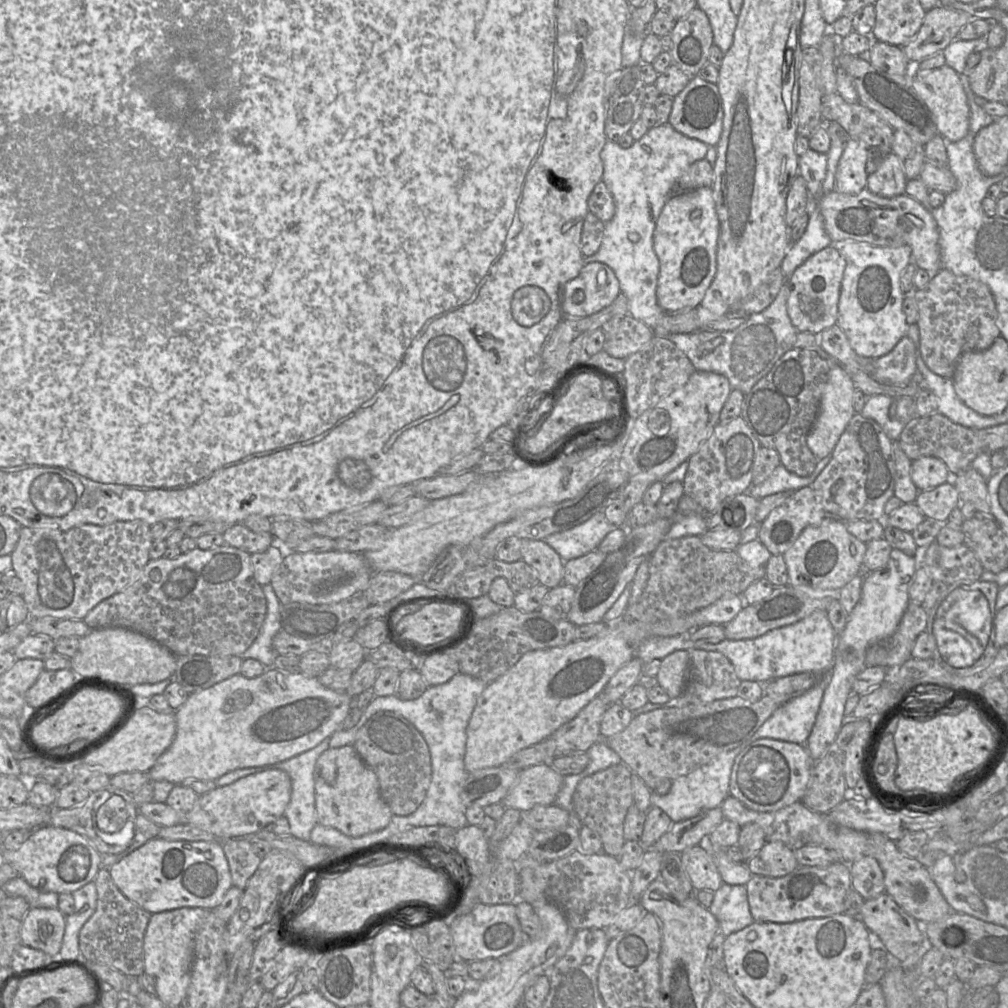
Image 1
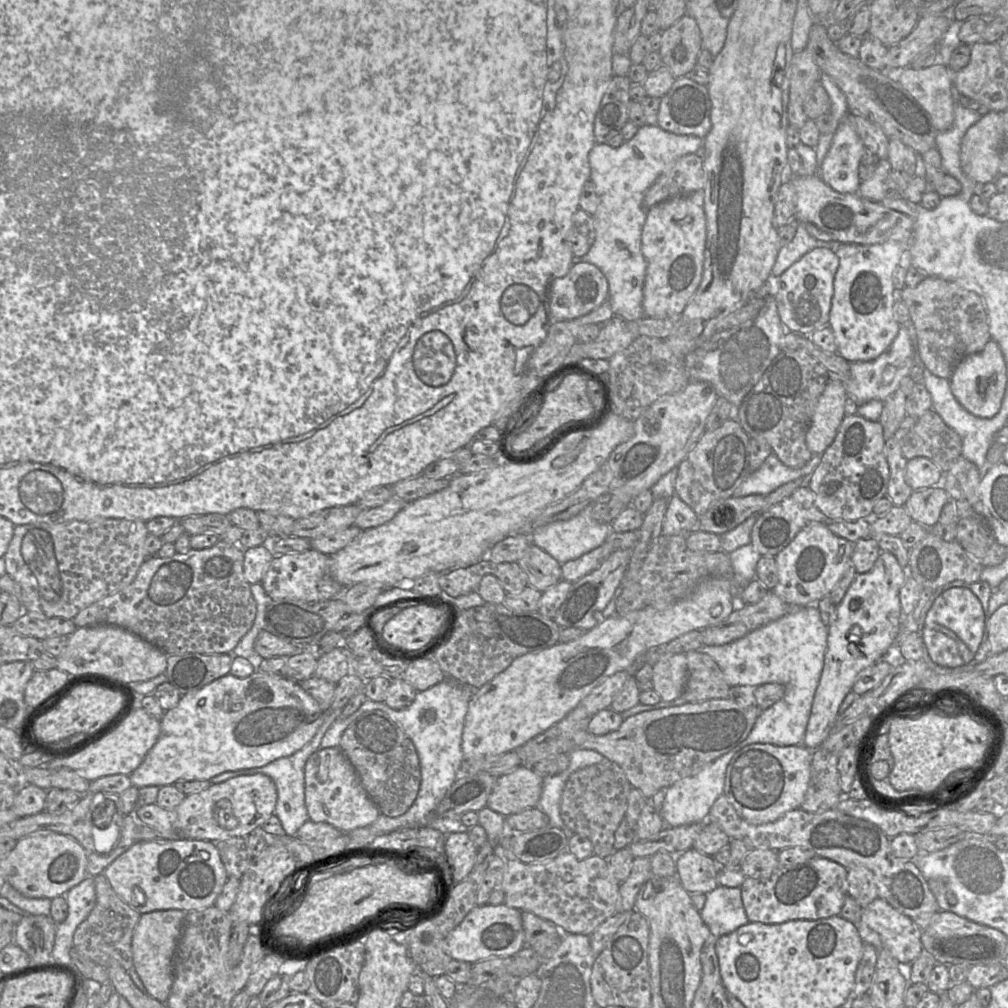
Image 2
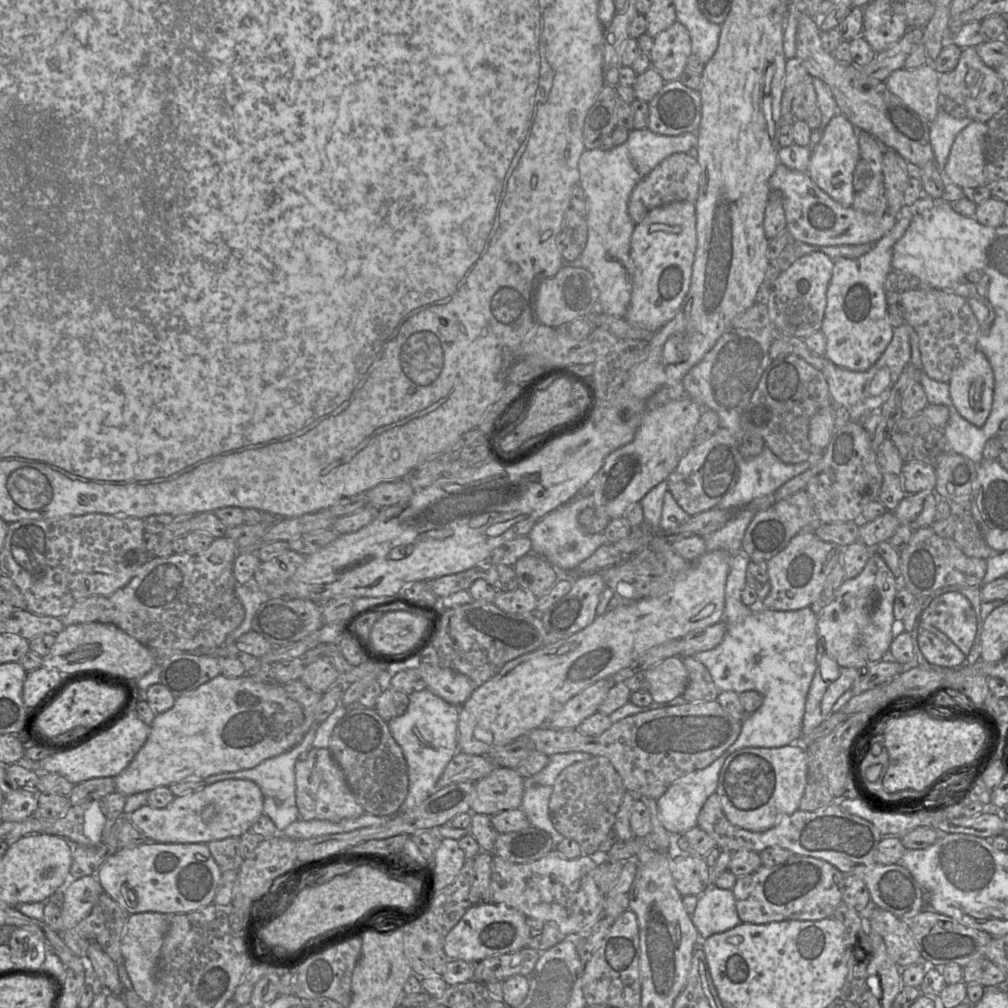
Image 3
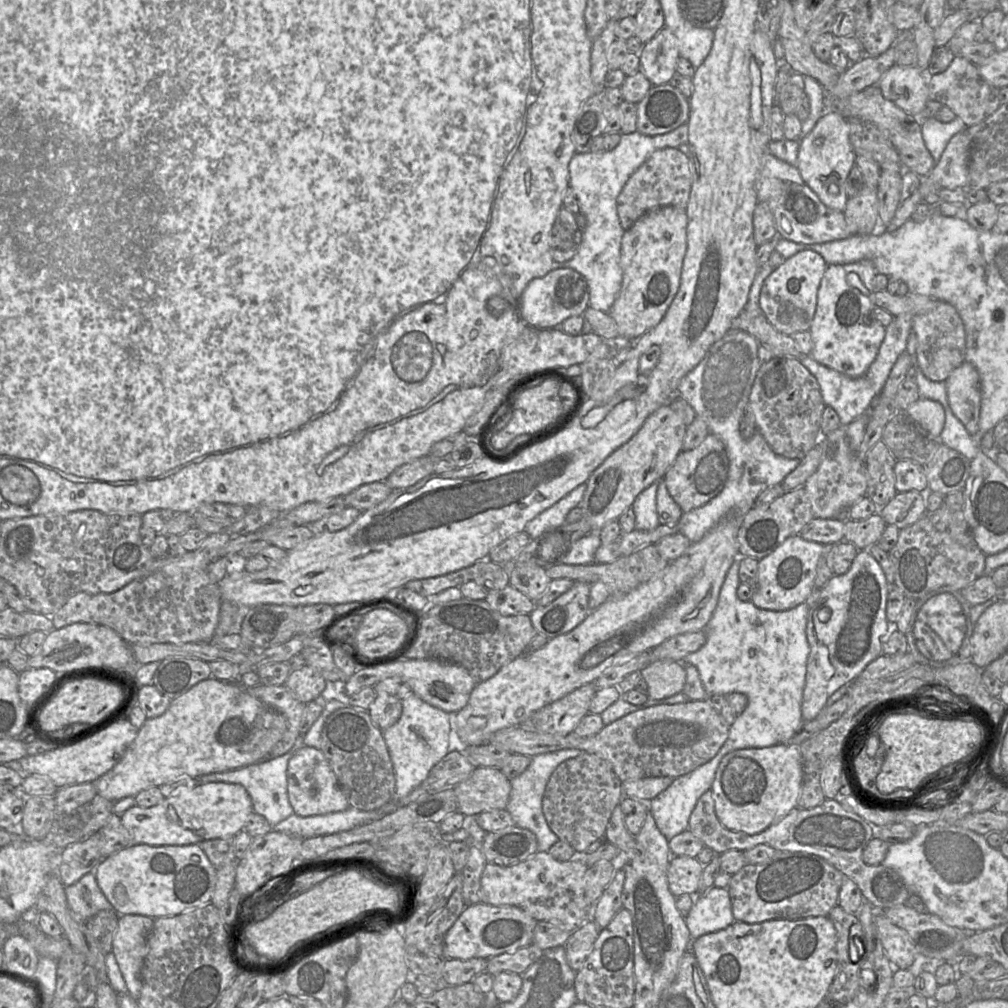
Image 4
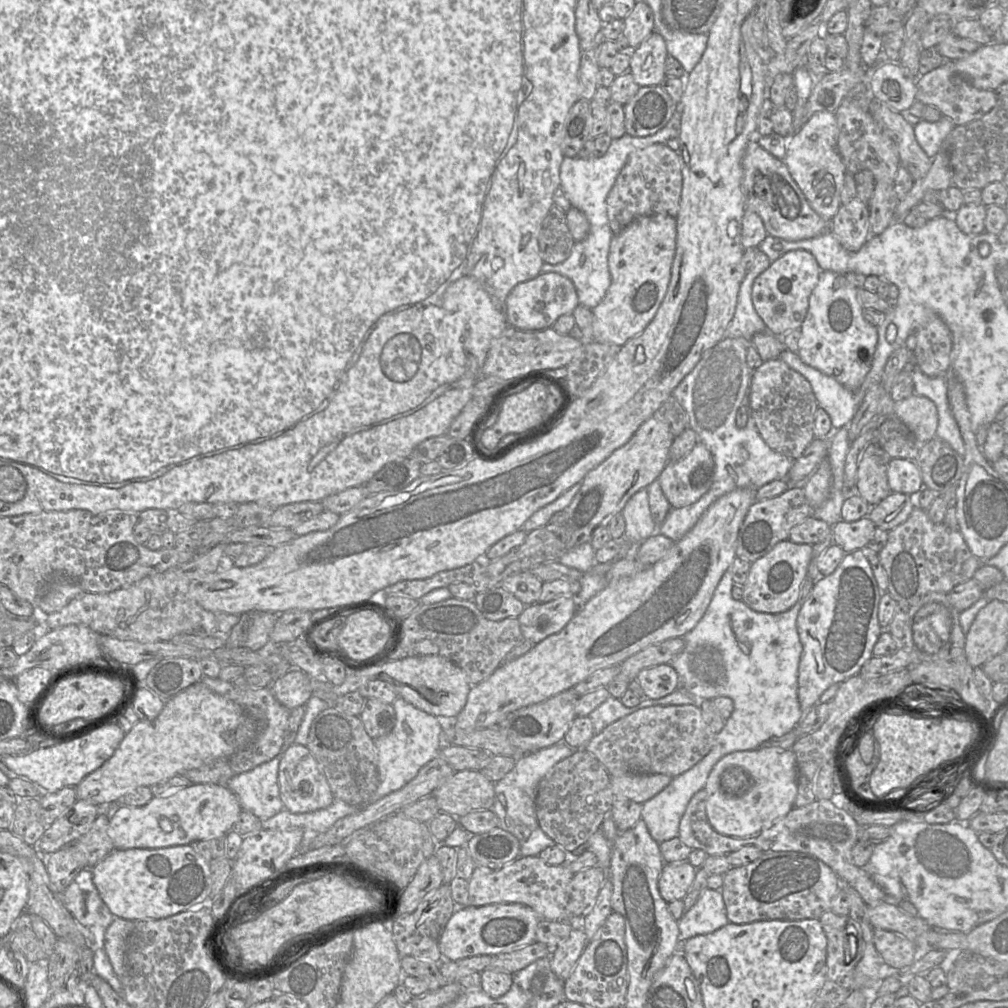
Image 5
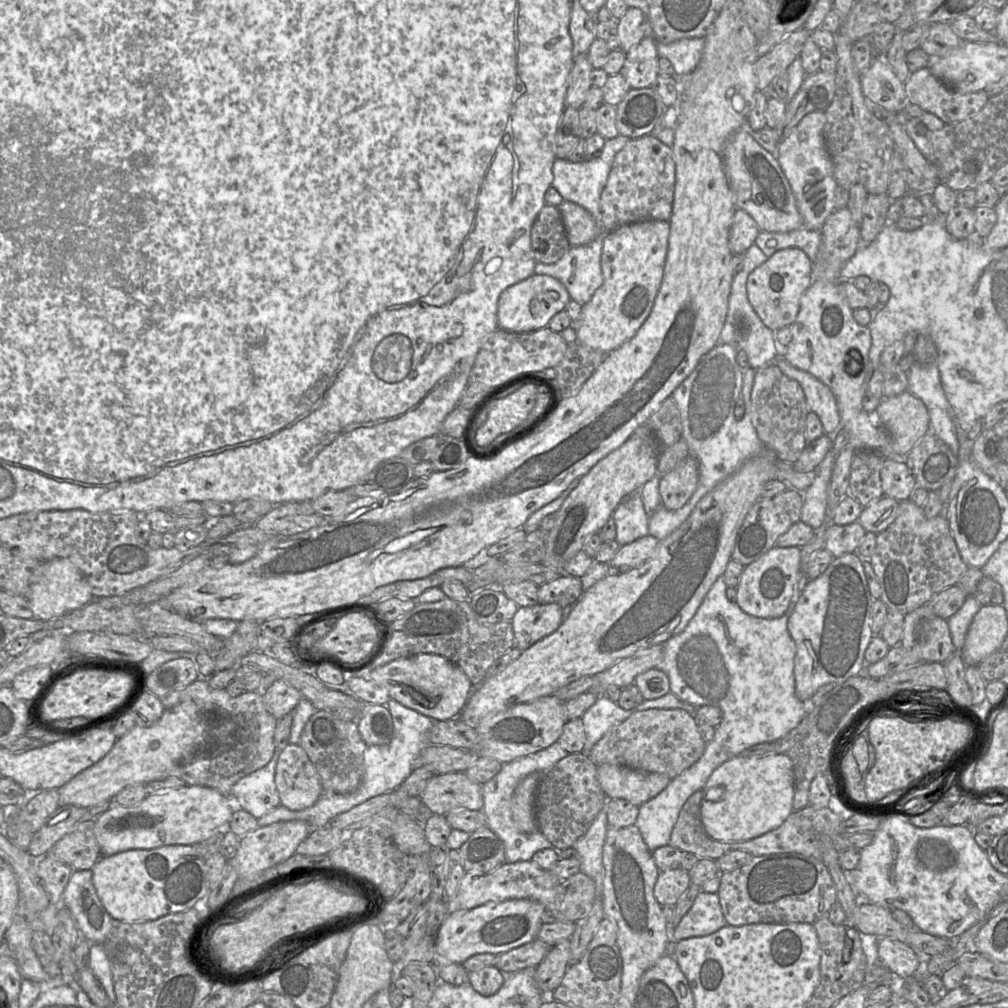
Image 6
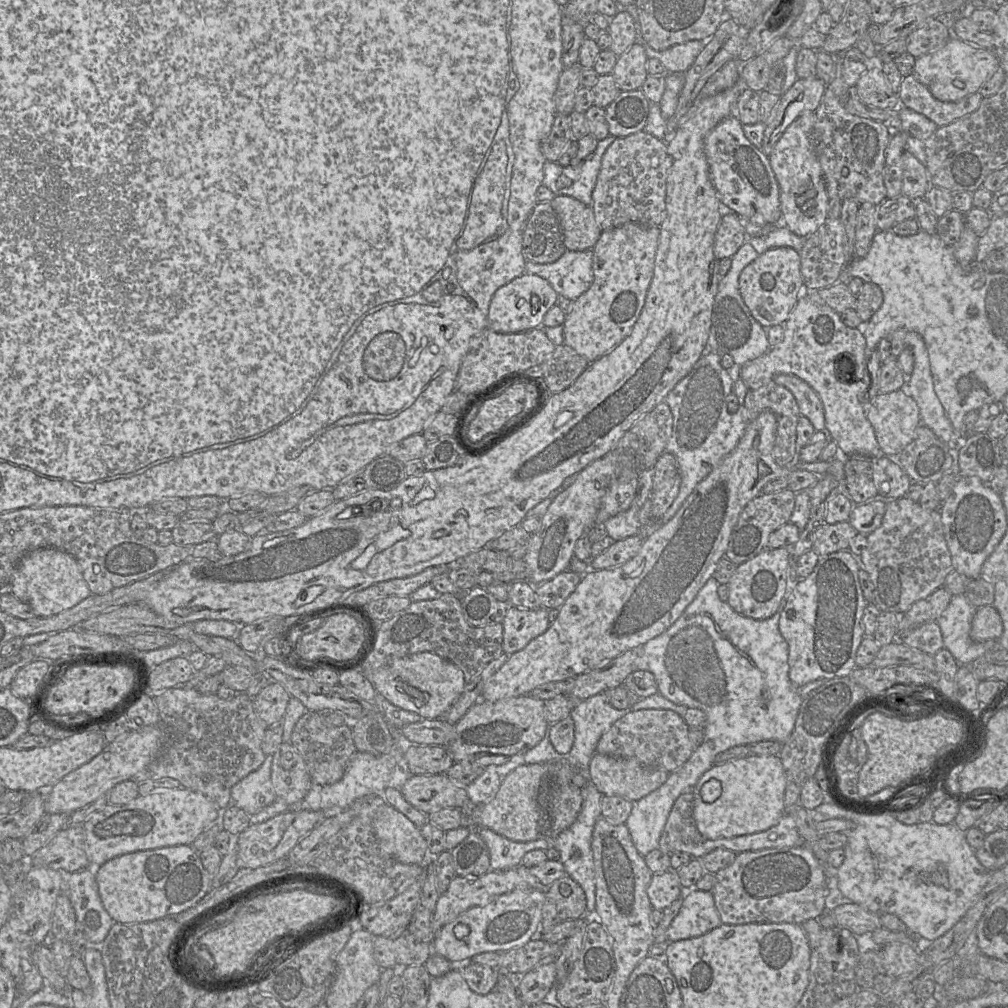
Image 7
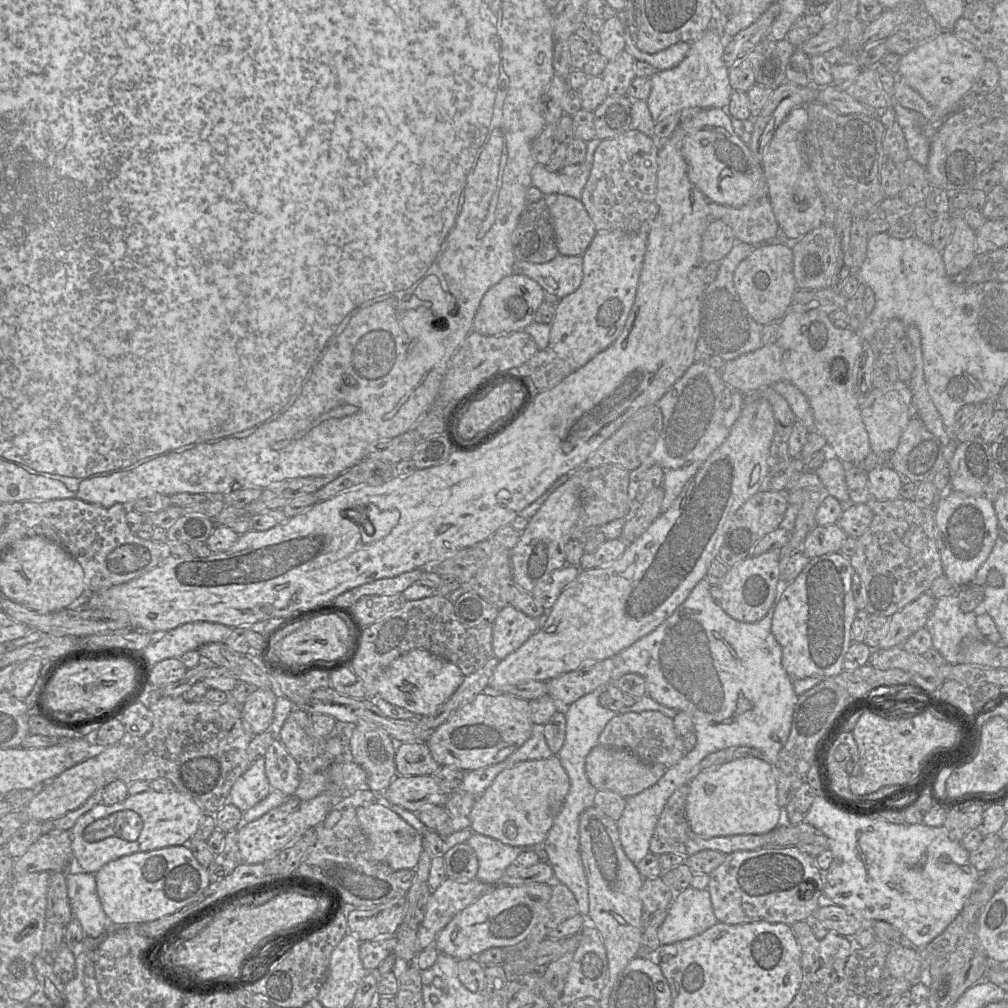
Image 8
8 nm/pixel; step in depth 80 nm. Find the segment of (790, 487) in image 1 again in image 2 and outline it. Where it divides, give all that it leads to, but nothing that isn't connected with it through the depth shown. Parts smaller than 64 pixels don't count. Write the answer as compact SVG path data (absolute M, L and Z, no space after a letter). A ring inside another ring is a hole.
M771 453L758 469L746 477L734 491L732 497L745 497L754 494L766 496L787 482L808 478L819 465L820 456L812 454L806 465L795 469L784 465L774 453Z

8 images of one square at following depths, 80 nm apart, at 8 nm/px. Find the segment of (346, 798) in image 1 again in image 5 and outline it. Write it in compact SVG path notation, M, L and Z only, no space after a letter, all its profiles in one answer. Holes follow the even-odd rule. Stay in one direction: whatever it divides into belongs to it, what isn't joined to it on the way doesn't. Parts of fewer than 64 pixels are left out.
M291 745L280 761L278 785L284 809L306 813L328 807L335 799L325 775L307 746Z

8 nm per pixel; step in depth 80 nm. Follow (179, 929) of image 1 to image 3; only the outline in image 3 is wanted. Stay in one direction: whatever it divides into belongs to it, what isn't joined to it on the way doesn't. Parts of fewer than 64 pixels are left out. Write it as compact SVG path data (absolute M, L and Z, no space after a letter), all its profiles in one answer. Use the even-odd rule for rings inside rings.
M143 912L129 915L121 939L124 966L135 993L146 1003L155 996L154 972L163 945L171 915L158 912Z

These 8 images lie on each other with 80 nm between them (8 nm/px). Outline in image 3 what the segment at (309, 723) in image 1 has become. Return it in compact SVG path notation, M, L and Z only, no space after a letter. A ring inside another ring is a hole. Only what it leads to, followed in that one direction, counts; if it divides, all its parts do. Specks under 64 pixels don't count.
M220 674L210 681L200 685L192 692L176 697L172 708L156 715L150 725L149 735L144 745L132 759L130 764L119 775L114 777L116 792L129 796L135 793L149 792L160 786L169 787L173 783L188 782L190 780L204 780L211 775L254 768L264 760L278 756L297 746L303 740L312 724L313 719L311 719L310 714L305 712L303 707L297 701L288 696L282 684L261 683L252 679L247 674L237 678L229 678Z

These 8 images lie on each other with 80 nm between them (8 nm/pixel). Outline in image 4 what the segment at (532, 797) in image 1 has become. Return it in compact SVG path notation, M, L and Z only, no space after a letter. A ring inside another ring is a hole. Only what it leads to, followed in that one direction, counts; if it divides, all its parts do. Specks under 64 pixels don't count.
M478 767L453 789L457 797L457 811L474 816L484 811L505 809L511 783L500 768Z

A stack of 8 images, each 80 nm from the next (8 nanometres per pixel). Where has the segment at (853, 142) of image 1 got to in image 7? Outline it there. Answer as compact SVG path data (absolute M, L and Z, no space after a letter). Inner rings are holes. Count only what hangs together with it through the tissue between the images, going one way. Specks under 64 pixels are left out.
M806 110L800 113L768 155L780 188L782 224L801 237L807 237L815 232L827 220L830 200L823 181L821 166L809 139L815 119L814 111Z

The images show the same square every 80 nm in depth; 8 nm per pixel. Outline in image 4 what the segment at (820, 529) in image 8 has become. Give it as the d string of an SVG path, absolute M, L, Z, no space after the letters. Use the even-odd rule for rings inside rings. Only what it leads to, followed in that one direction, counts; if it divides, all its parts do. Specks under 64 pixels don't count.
M879 514L865 520L845 521L844 541L852 543L858 550L867 549L878 542L887 523Z

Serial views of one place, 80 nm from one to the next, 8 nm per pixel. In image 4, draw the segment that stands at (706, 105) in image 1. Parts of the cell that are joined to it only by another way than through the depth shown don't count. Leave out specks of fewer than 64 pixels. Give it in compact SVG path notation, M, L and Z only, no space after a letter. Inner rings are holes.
M669 83L652 85L645 97L637 103L637 132L660 135L687 124L690 117L690 101Z

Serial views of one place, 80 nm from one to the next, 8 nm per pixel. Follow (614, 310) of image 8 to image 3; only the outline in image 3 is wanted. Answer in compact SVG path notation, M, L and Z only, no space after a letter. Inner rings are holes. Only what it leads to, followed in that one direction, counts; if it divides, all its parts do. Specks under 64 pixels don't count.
M675 201L655 207L635 224L630 243L632 291L624 315L628 321L656 332L675 316L690 286L696 246L694 202Z

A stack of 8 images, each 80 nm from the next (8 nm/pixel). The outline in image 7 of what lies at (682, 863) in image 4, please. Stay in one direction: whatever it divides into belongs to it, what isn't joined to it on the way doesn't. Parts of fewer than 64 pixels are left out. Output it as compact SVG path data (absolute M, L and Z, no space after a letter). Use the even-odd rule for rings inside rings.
M675 870L655 873L647 894L655 910L663 910L684 895L684 888Z

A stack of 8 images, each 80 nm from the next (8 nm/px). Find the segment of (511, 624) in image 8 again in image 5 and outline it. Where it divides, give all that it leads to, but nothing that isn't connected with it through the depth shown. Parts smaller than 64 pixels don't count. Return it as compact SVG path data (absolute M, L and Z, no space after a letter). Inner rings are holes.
M559 597L546 603L535 603L517 618L526 641L535 645L560 632L578 611L577 597Z

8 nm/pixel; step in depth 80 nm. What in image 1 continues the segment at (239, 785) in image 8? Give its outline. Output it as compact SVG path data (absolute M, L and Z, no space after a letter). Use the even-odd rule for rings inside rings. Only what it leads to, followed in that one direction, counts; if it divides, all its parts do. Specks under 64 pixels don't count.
M326 738L314 748L306 752L303 752L295 757L292 757L288 760L278 762L273 765L236 769L216 779L215 783L217 787L222 787L232 784L233 782L239 780L240 778L264 770L281 769L285 771L290 776L291 783L292 783L290 802L287 805L284 812L284 817L287 818L290 825L290 834L298 839L304 841L310 841L311 831L314 828L314 826L318 824L317 812L315 808L314 768L319 756L324 751L330 748L329 743L330 743L330 738Z

